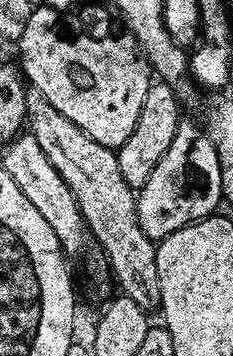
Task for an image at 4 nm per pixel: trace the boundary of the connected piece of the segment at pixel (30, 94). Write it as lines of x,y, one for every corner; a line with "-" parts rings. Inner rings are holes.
32,87
27,89
25,128
30,136
37,138
45,158
49,158
49,163
53,165
53,170
57,170
57,174
65,178
65,186
73,190
73,198
77,198
77,206
87,223
90,239
94,243
96,240
100,250
103,251
101,256
109,269
109,276
114,287
122,295
133,298
133,302
137,302
139,308
158,309
161,305
161,278
157,278
157,254
155,253
157,244
156,241
148,238
139,226
137,192
129,186
129,182
125,182
125,177
121,175
121,166
117,166
115,157
116,149
101,146
101,142
89,138
89,134
85,134
85,130
81,130
77,122
69,122
69,118
65,118
65,114
61,114
61,110
57,110
53,102
49,102
45,94
41,94
41,90

